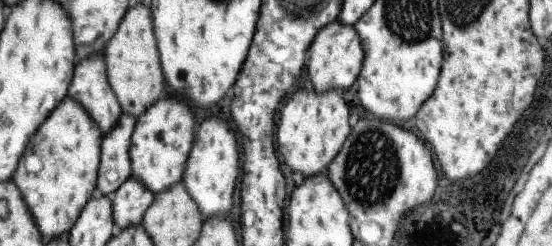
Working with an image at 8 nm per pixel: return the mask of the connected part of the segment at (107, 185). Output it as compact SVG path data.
M120 112L116 126L102 137L95 194L110 197L132 175L128 151L135 122L133 116Z

